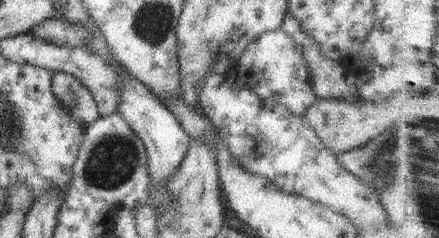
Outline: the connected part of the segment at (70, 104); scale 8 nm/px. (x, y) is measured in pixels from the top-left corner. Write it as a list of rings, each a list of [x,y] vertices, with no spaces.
[[[53,71],[52,94],[65,113],[82,127],[88,126],[100,117],[90,88],[68,72]]]

